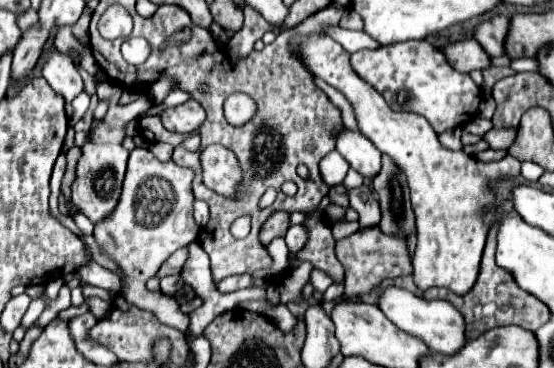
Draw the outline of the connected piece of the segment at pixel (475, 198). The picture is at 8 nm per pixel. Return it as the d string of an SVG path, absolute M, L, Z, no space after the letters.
M297 35L291 47L319 79L347 97L363 135L405 173L417 219L417 249L413 255L415 285L419 289L447 287L457 295L465 295L477 281L479 261L493 221L491 213L497 205L497 197L489 185L517 177L521 173L521 161L505 155L499 161L483 163L463 151L445 149L437 141L433 127L421 115L393 111L373 87L361 81L349 65L349 53L329 35Z

